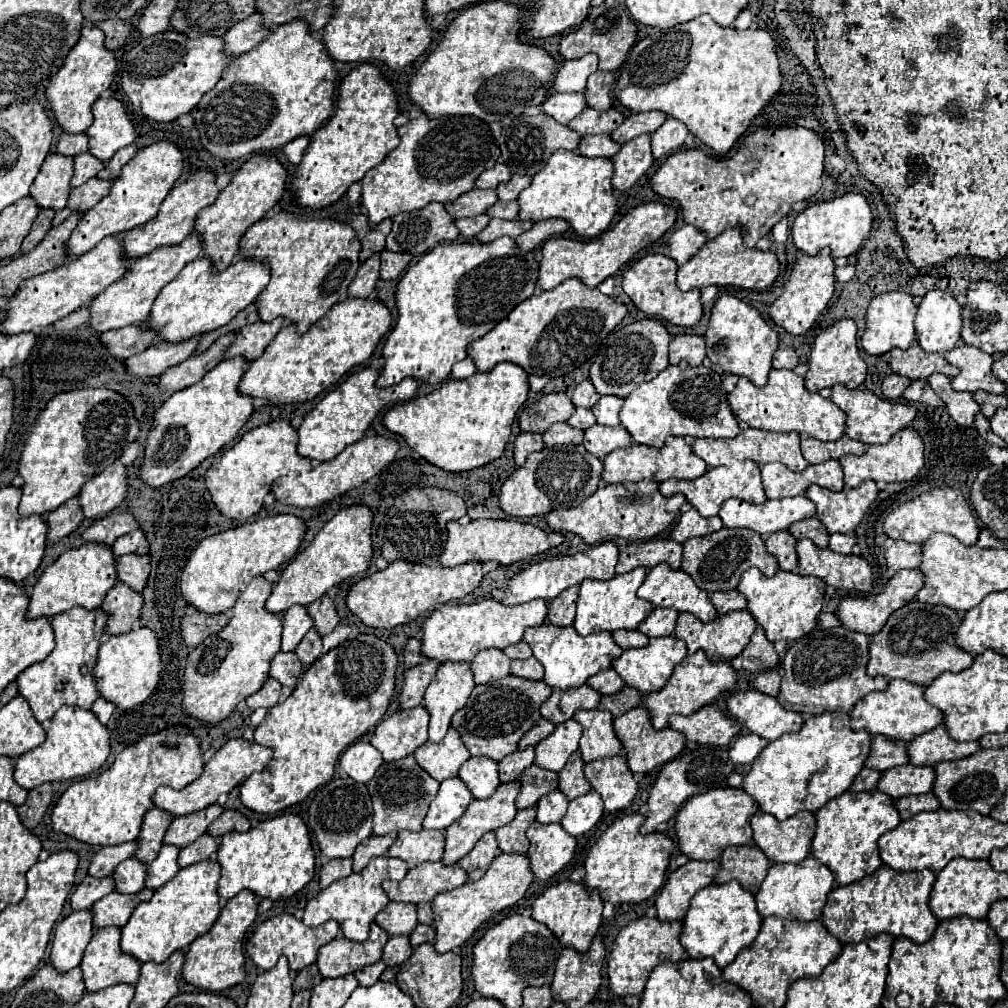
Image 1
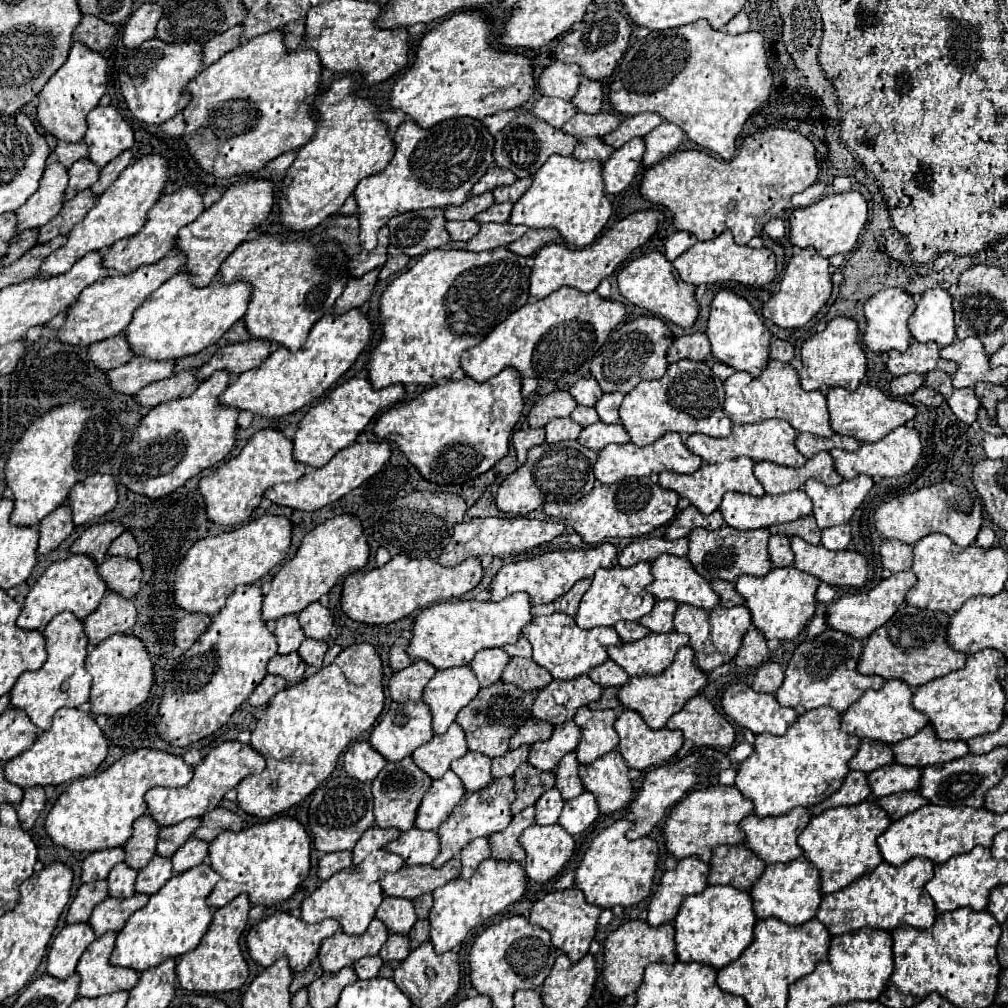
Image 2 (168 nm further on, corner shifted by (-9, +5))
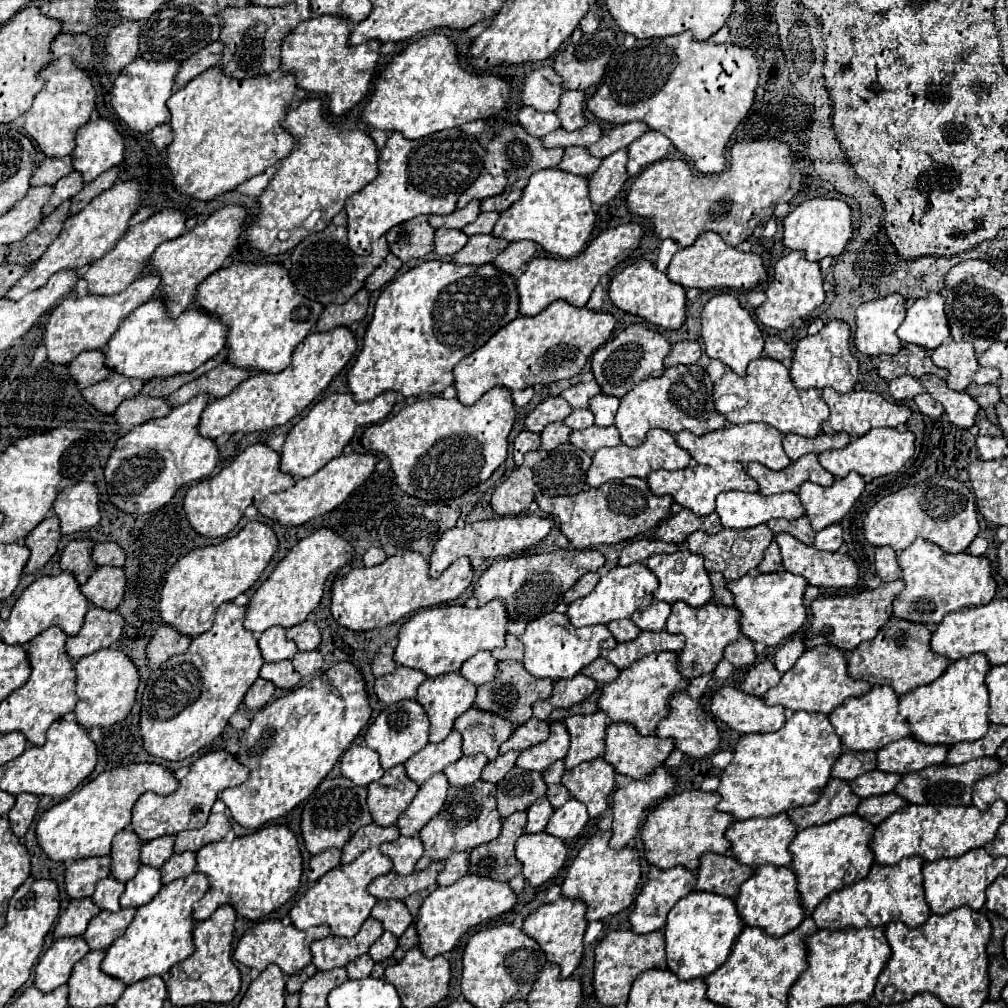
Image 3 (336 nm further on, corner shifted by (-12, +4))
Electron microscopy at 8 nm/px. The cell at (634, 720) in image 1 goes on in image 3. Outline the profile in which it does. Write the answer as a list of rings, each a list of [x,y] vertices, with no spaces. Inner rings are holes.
[[[610,723],[606,727],[606,753],[604,759],[614,765],[614,769],[622,775],[630,775],[632,779],[642,779],[644,775],[648,775],[650,771],[654,771],[656,767],[660,767],[668,755],[674,751],[674,739],[662,739],[656,735],[638,735],[636,727],[632,727],[630,723]]]

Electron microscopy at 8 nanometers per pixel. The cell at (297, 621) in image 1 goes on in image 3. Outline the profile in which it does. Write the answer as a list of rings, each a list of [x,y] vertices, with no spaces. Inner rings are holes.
[[[272,627],[264,631],[258,643],[264,661],[284,661],[284,659],[292,659],[298,653],[296,643],[286,637],[284,627]]]

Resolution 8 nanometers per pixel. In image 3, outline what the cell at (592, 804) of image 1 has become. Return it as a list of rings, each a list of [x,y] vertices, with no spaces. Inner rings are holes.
[[[570,799],[554,811],[550,823],[546,825],[546,833],[556,835],[560,839],[572,839],[586,827],[588,819],[590,817],[584,803],[578,803],[578,799]]]

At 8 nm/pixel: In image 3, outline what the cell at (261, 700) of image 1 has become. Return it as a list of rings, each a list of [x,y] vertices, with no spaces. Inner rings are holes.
[[[258,677],[256,683],[250,687],[250,691],[246,693],[246,699],[244,699],[244,705],[248,709],[260,709],[264,705],[268,705],[268,701],[272,699],[276,691],[276,685],[274,683],[268,683],[266,679]]]

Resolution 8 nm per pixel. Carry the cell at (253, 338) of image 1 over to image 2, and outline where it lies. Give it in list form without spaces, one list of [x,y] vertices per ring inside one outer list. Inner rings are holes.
[[[247,340],[219,348],[215,356],[205,366],[201,366],[201,370],[197,372],[197,380],[207,380],[215,370],[225,370],[233,376],[239,376],[247,370],[257,368],[263,360],[267,360],[269,352],[271,344],[265,340]]]

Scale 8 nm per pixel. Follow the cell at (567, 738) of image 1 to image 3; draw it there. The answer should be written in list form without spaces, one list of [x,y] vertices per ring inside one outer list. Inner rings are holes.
[[[564,723],[550,725],[550,737],[544,743],[538,743],[520,753],[516,767],[526,771],[546,771],[556,759],[564,759],[570,747],[570,735]]]

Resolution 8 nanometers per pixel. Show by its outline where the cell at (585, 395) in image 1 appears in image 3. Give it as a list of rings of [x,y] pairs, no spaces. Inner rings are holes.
[[[590,381],[590,383],[578,383],[578,385],[570,387],[570,389],[566,389],[566,391],[562,393],[562,397],[564,397],[574,409],[582,409],[582,407],[588,407],[590,399],[592,399],[594,395],[598,395],[598,393],[602,393],[602,389],[598,387],[596,381]]]

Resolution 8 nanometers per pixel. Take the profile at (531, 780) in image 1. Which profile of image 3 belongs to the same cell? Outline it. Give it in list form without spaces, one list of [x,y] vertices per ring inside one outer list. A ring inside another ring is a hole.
[[[514,767],[498,783],[498,811],[508,817],[516,811],[526,811],[536,799],[546,797],[544,775],[540,771],[520,771]]]

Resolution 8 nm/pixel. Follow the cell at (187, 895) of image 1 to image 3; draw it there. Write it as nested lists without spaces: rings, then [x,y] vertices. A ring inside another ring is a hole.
[[[192,873],[184,879],[176,879],[168,885],[162,885],[160,893],[150,903],[138,907],[126,933],[110,945],[110,949],[106,951],[106,959],[102,961],[102,971],[112,977],[118,977],[126,985],[132,985],[150,975],[164,975],[176,963],[190,957],[196,949],[192,945],[192,933],[196,929],[192,905],[202,899],[206,891],[208,877],[204,873]]]

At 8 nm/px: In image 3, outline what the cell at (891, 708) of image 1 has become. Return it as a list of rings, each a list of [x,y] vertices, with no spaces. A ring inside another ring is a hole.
[[[874,685],[870,693],[862,695],[862,697],[852,697],[846,699],[836,711],[832,711],[830,723],[836,731],[836,735],[842,739],[844,749],[852,749],[852,751],[878,751],[888,743],[894,743],[902,737],[910,735],[910,727],[908,723],[900,721],[898,715],[898,695],[892,691],[892,687],[888,685]]]

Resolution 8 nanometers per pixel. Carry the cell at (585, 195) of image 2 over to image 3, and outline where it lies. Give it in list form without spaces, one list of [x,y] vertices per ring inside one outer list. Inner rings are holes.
[[[540,169],[530,177],[524,195],[500,215],[492,235],[508,241],[530,239],[542,245],[548,253],[566,259],[576,257],[586,247],[594,223],[596,213],[592,209],[592,201],[588,199],[588,179],[580,179],[580,175],[568,175],[560,169]]]

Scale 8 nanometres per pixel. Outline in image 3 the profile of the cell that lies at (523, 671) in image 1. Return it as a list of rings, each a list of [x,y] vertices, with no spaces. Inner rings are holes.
[[[500,661],[496,679],[478,687],[478,697],[476,697],[474,705],[478,709],[504,715],[506,719],[514,721],[516,725],[522,725],[532,717],[532,703],[538,699],[546,699],[548,695],[552,695],[552,679],[542,679],[542,677],[530,675],[520,661]]]

